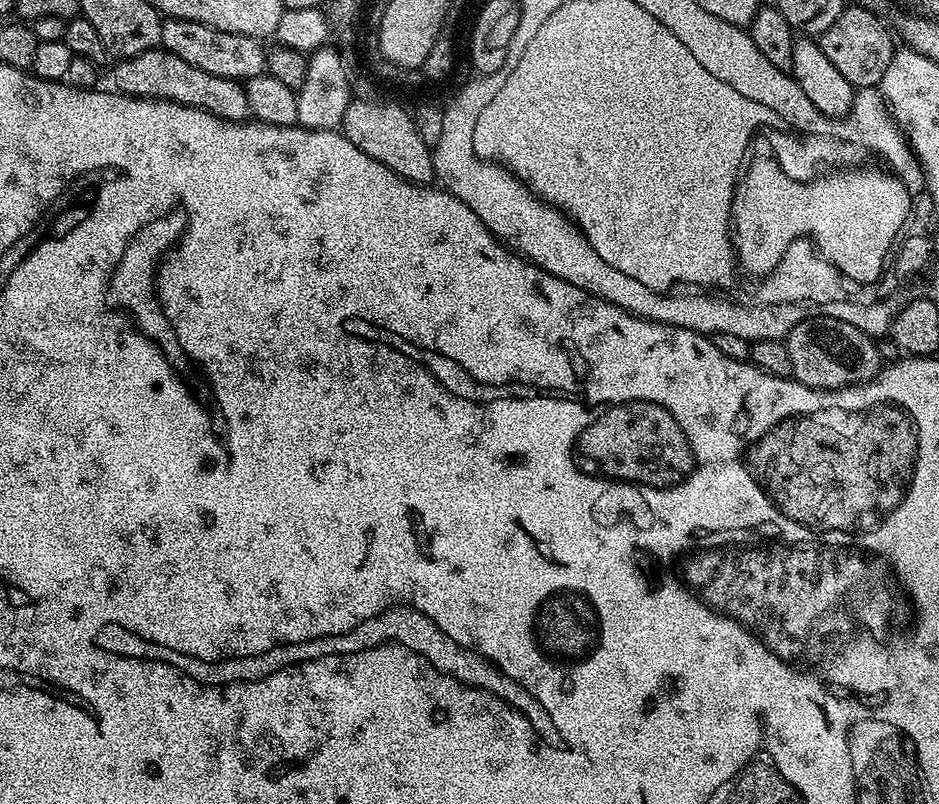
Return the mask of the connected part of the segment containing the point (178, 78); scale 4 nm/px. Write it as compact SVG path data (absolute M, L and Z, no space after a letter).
M163 47L151 48L137 56L128 56L115 61L112 68L112 80L115 91L125 96L137 96L143 100L169 100L175 104L185 104L191 108L201 108L203 112L214 114L220 120L234 120L244 122L252 116L250 102L248 101L247 87L241 81L219 77L206 73L188 62L184 62L177 54L170 53Z

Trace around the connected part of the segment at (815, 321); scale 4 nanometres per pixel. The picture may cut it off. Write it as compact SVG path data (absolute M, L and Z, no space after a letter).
M811 316L798 322L798 326L788 332L786 347L792 367L791 379L808 388L822 388L825 392L865 384L874 379L882 367L877 341L873 337L850 322L829 316Z

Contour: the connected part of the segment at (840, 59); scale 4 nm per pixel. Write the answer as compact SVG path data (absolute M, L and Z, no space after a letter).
M855 6L845 7L842 14L838 14L838 22L830 26L818 37L822 54L830 58L830 63L850 82L853 89L876 88L880 79L886 74L886 66L890 66L894 45L888 28L876 17L877 13L870 8Z

